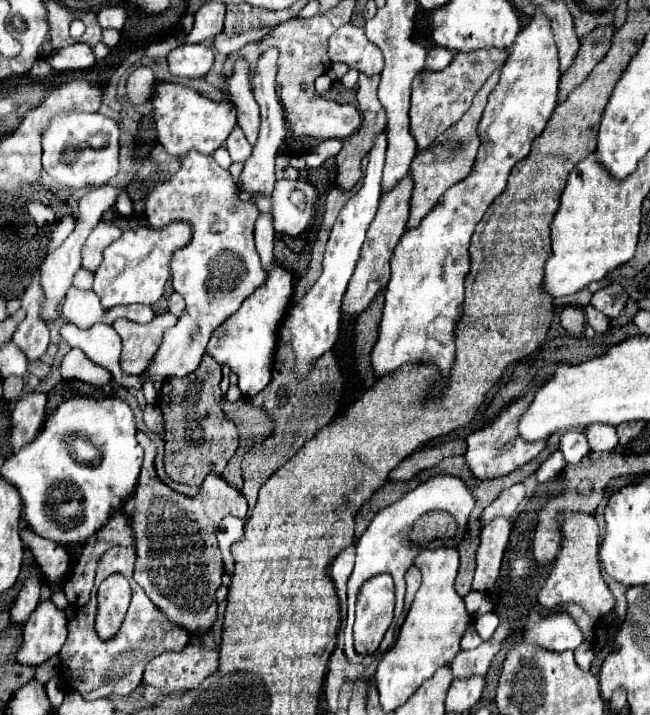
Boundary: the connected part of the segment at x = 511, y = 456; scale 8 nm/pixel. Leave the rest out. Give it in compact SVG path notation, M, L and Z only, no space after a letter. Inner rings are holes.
M539 386L529 390L523 398L515 400L513 404L509 404L493 422L489 422L485 428L481 430L475 430L467 436L467 464L473 472L475 478L479 480L493 480L493 478L501 478L501 476L507 476L511 474L513 470L521 468L523 464L527 464L529 460L533 460L545 446L547 446L547 438L543 440L535 440L535 442L529 442L525 438L519 436L517 432L517 426L519 426L519 418L523 414L523 410L527 410L527 406L533 402L535 394L537 394Z

